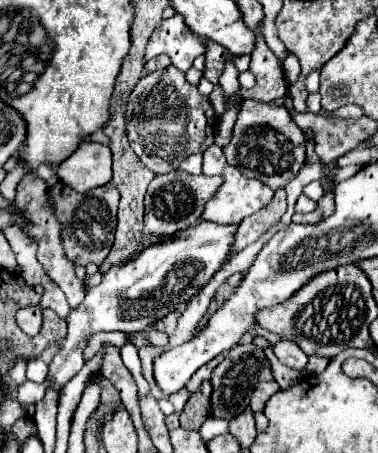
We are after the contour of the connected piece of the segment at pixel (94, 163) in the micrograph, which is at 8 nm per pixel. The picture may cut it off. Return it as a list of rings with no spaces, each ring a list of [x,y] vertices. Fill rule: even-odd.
[[[83,142],[63,164],[57,174],[65,186],[87,192],[111,182],[111,150],[105,144]]]

